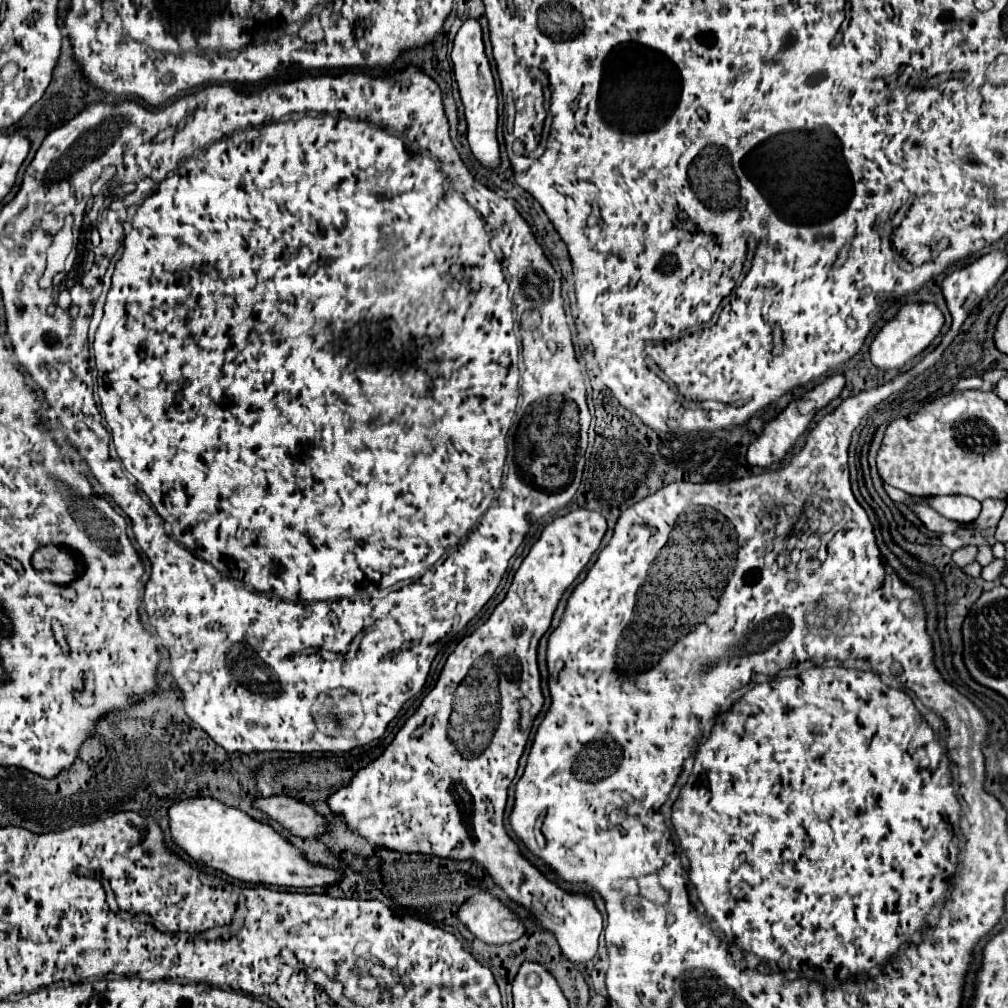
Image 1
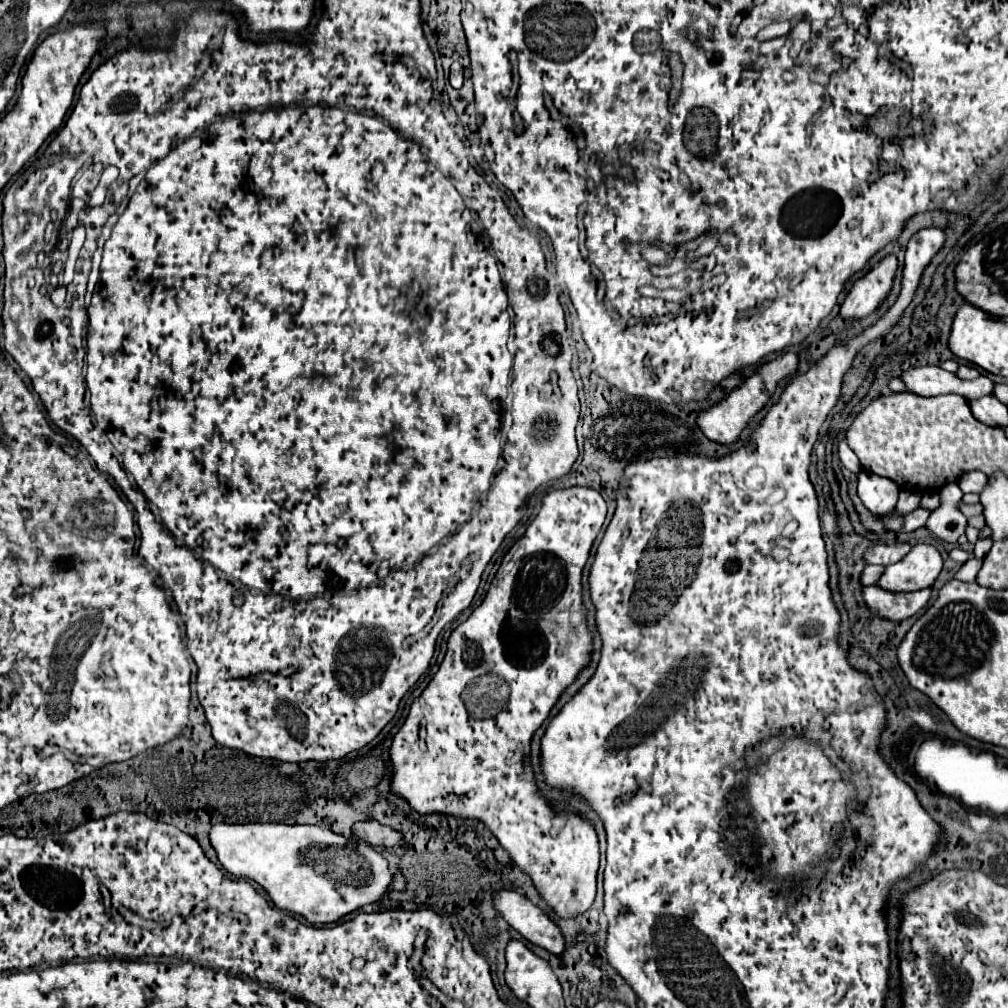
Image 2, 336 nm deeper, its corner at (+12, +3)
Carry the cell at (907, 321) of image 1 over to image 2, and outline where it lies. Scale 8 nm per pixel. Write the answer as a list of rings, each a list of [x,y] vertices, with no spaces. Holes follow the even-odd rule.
[[[895,256],[881,260],[865,278],[853,284],[845,302],[841,304],[839,316],[843,320],[863,320],[877,312],[893,288],[897,268],[899,264]]]

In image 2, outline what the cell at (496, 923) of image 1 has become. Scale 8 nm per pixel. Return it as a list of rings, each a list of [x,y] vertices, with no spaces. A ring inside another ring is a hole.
[[[497,890],[491,894],[491,898],[493,898],[493,908],[523,938],[553,954],[563,952],[565,942],[561,930],[549,920],[549,916],[541,908],[533,906],[525,896],[513,890]]]

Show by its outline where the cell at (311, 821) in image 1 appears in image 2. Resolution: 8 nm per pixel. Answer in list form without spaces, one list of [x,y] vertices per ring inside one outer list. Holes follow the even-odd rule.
[[[375,820],[355,822],[353,824],[353,838],[363,840],[371,846],[383,846],[383,848],[393,848],[393,846],[401,844],[401,834],[397,834],[397,830],[377,824]]]

